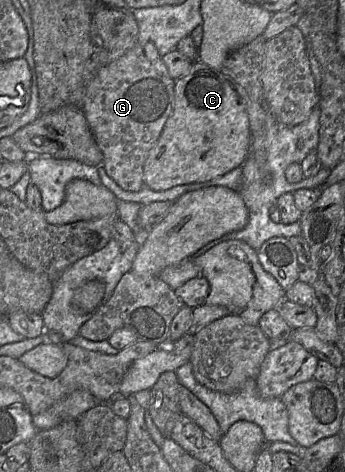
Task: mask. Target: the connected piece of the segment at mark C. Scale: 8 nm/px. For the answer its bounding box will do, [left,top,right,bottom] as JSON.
[144,61,251,191]

